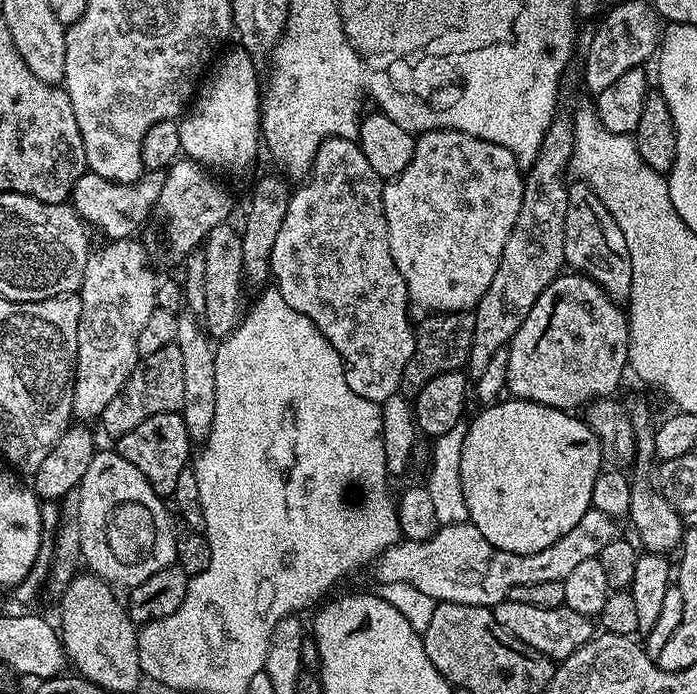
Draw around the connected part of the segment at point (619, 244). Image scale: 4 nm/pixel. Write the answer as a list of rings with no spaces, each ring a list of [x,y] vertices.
[[[572,182],[568,185],[568,209],[564,227],[564,262],[569,269],[581,276],[589,276],[611,300],[627,301],[632,290],[632,263],[630,250],[626,250],[626,238],[614,222],[610,210],[594,194],[589,184]]]

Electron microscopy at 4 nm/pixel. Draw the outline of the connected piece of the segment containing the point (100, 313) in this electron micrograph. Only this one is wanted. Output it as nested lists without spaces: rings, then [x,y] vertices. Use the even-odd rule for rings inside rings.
[[[129,238],[127,240],[108,240],[105,248],[100,248],[89,255],[86,262],[86,274],[84,281],[78,293],[80,305],[82,305],[82,314],[78,322],[78,358],[76,359],[76,381],[74,382],[74,402],[72,403],[72,414],[77,421],[80,422],[96,422],[99,421],[102,410],[106,410],[106,406],[110,406],[110,398],[114,398],[122,390],[122,386],[130,378],[130,374],[136,369],[138,363],[138,334],[142,330],[142,326],[146,326],[150,314],[157,307],[156,305],[156,288],[158,285],[158,277],[152,273],[152,268],[148,265],[148,252],[139,244],[139,239]]]

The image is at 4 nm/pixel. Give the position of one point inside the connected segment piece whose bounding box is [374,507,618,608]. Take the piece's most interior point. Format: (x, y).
(456, 565)

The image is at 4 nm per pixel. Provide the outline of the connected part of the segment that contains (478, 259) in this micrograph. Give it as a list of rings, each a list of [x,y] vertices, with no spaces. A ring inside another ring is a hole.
[[[435,128],[433,132],[422,132],[416,136],[414,158],[397,176],[391,177],[384,185],[384,213],[390,238],[390,254],[394,258],[394,266],[398,266],[398,274],[406,282],[408,299],[428,314],[445,312],[467,312],[475,309],[476,304],[486,294],[490,282],[494,282],[494,274],[498,270],[498,262],[502,262],[502,250],[506,250],[506,238],[510,238],[510,230],[514,230],[514,222],[518,222],[518,210],[522,210],[524,197],[524,177],[520,164],[506,150],[506,146],[498,146],[494,142],[486,142],[482,138],[474,138],[470,134],[455,132],[452,128]]]

